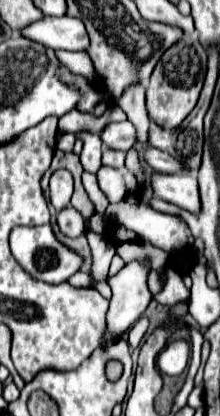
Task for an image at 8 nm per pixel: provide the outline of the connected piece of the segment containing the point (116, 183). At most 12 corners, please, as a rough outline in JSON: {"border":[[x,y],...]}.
{"border":[[101,166],[99,188],[111,202],[125,200],[121,170]]}

